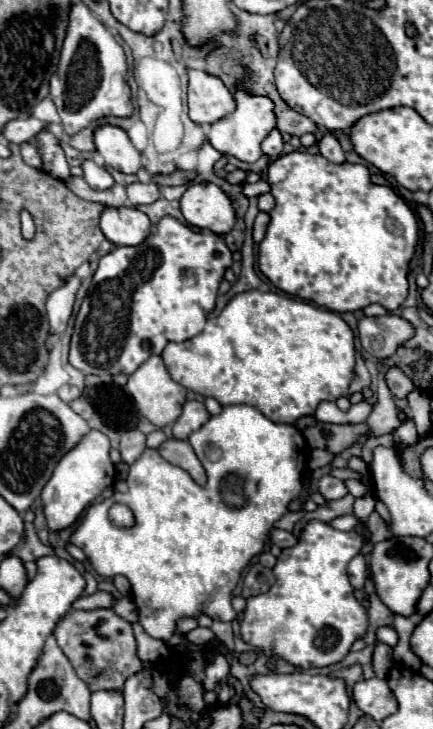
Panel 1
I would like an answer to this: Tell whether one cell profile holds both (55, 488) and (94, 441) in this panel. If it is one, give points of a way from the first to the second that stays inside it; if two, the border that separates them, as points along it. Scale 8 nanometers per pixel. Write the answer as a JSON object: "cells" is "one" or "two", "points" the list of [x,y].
{"cells":"one","points":[[83,470]]}

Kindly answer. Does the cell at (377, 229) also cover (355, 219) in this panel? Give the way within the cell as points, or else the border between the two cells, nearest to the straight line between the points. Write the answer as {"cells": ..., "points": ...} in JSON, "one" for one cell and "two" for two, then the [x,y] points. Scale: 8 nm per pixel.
{"cells":"one","points":[[366,235]]}

